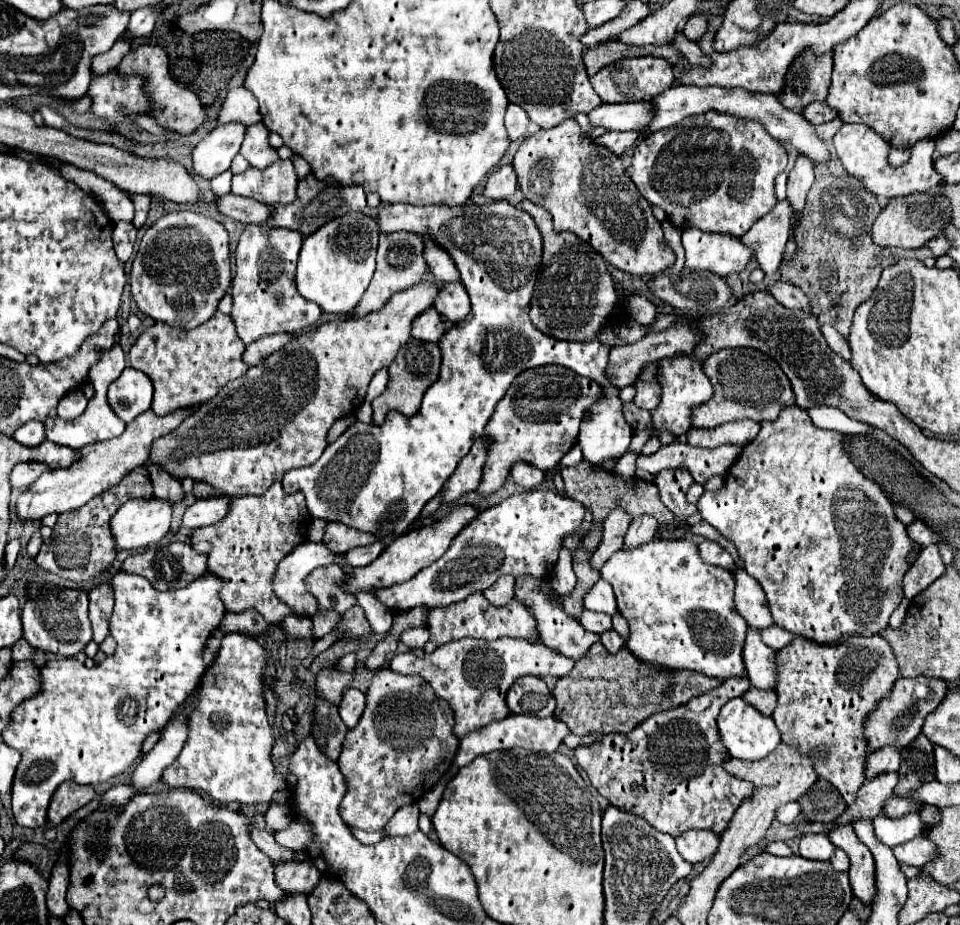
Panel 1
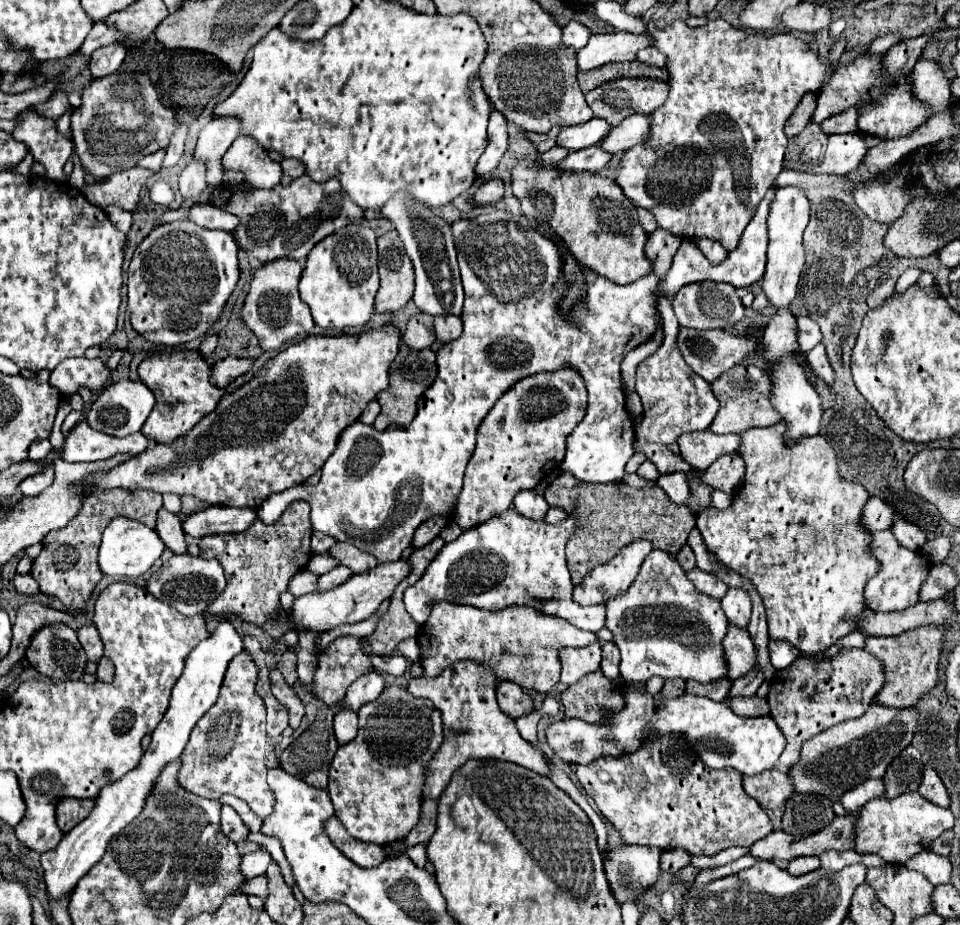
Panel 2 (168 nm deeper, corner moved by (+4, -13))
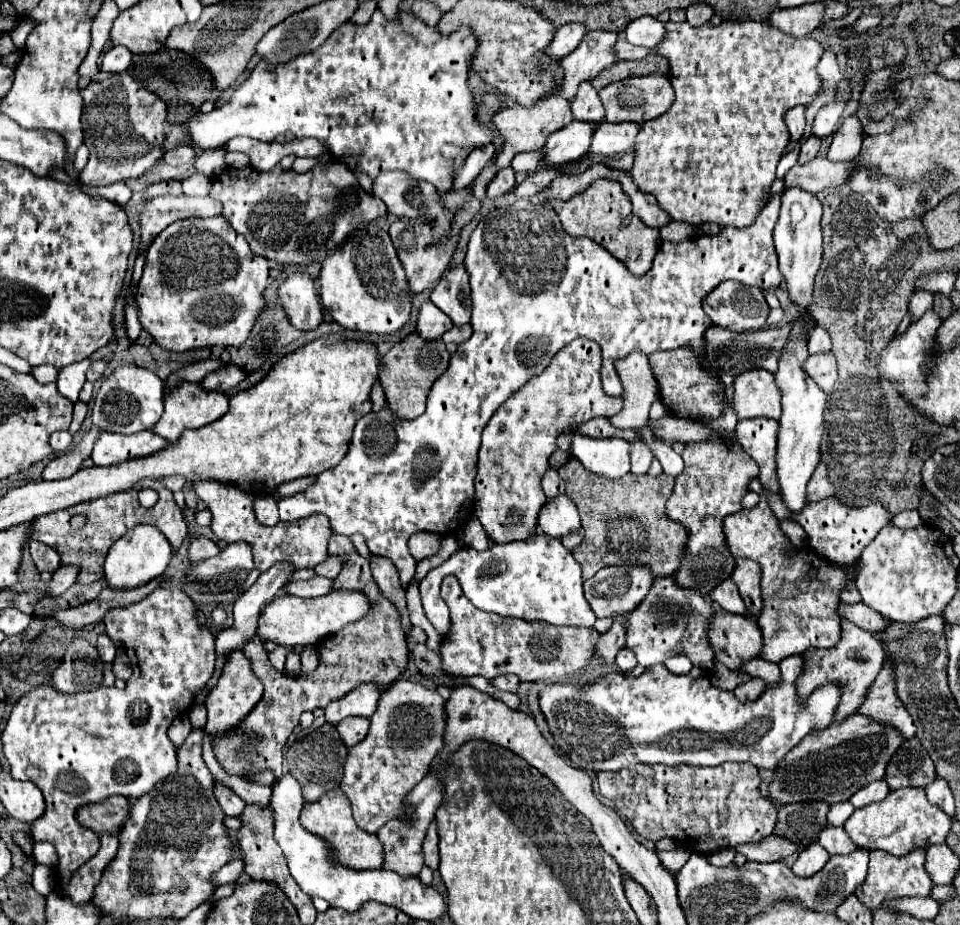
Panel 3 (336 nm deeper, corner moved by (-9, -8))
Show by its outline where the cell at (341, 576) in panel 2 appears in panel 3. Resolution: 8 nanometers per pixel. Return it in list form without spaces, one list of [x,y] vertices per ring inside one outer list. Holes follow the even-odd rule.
[[[313,577],[309,581],[291,581],[283,587],[283,593],[285,595],[291,595],[291,597],[321,597],[321,595],[327,595],[331,591],[331,585],[333,581],[327,579],[327,577]]]

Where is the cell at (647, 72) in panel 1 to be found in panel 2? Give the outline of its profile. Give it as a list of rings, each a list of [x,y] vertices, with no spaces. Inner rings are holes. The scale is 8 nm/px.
[[[618,78],[602,86],[596,86],[586,94],[586,102],[592,108],[594,116],[604,118],[614,126],[632,114],[652,114],[656,108],[664,104],[666,98],[668,98],[668,84],[652,78]]]

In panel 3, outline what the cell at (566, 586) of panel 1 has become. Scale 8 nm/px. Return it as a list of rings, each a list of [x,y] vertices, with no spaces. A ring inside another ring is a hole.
[[[605,567],[583,583],[583,591],[595,617],[613,619],[633,611],[633,607],[637,607],[637,603],[641,603],[641,599],[645,599],[645,595],[649,593],[653,579],[655,577],[649,567]]]

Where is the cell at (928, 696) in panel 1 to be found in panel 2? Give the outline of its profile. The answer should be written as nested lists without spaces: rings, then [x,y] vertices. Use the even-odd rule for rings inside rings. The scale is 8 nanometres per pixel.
[[[872,704],[864,716],[832,726],[830,730],[814,736],[802,746],[800,764],[792,766],[788,774],[794,780],[796,792],[814,792],[838,800],[844,792],[858,786],[868,778],[882,778],[888,764],[898,756],[914,738],[918,724],[916,708],[884,708]]]

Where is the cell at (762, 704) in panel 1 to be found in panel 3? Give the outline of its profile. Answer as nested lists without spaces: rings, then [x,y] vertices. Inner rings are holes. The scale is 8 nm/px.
[[[751,679],[747,683],[741,683],[741,687],[735,687],[733,689],[733,695],[741,701],[741,703],[747,703],[747,701],[753,701],[757,699],[765,689],[765,681],[763,679]]]

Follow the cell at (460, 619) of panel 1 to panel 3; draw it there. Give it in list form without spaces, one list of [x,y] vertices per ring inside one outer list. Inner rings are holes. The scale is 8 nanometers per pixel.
[[[449,575],[443,579],[441,597],[451,611],[451,631],[441,643],[443,667],[451,675],[483,675],[493,679],[501,673],[513,673],[519,681],[557,683],[565,681],[575,671],[583,669],[595,651],[599,633],[585,627],[557,627],[547,623],[527,623],[523,619],[509,619],[477,609],[461,591],[459,581]]]

